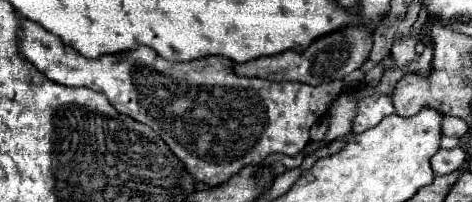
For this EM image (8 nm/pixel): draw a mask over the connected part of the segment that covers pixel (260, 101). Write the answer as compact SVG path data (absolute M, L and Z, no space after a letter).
M19 16L19 30L21 32L17 34L17 40L21 54L27 60L31 60L49 80L65 86L87 86L95 92L105 94L107 100L117 108L117 112L151 126L173 150L173 154L183 162L185 170L195 180L209 186L225 182L229 176L237 174L247 164L263 162L269 154L299 154L309 142L309 128L313 126L313 122L317 122L325 114L331 100L335 100L343 92L341 82L309 86L291 80L273 82L255 76L239 76L233 70L235 62L225 56L207 56L201 60L177 64L161 58L147 46L139 46L137 50L129 52L87 58L79 54L75 48L65 46L57 36L53 36L51 32L27 18Z

